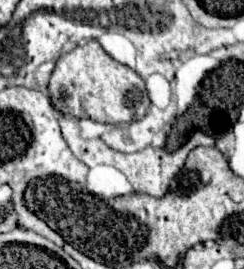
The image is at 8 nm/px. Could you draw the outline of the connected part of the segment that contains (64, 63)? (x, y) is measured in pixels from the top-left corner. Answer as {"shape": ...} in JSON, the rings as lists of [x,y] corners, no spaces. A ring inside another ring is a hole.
{"shape":[[[88,40],[84,46],[74,48],[56,62],[48,92],[52,104],[62,112],[78,118],[92,118],[102,124],[122,124],[138,120],[150,106],[144,80],[132,68],[108,56],[96,40]]]}

